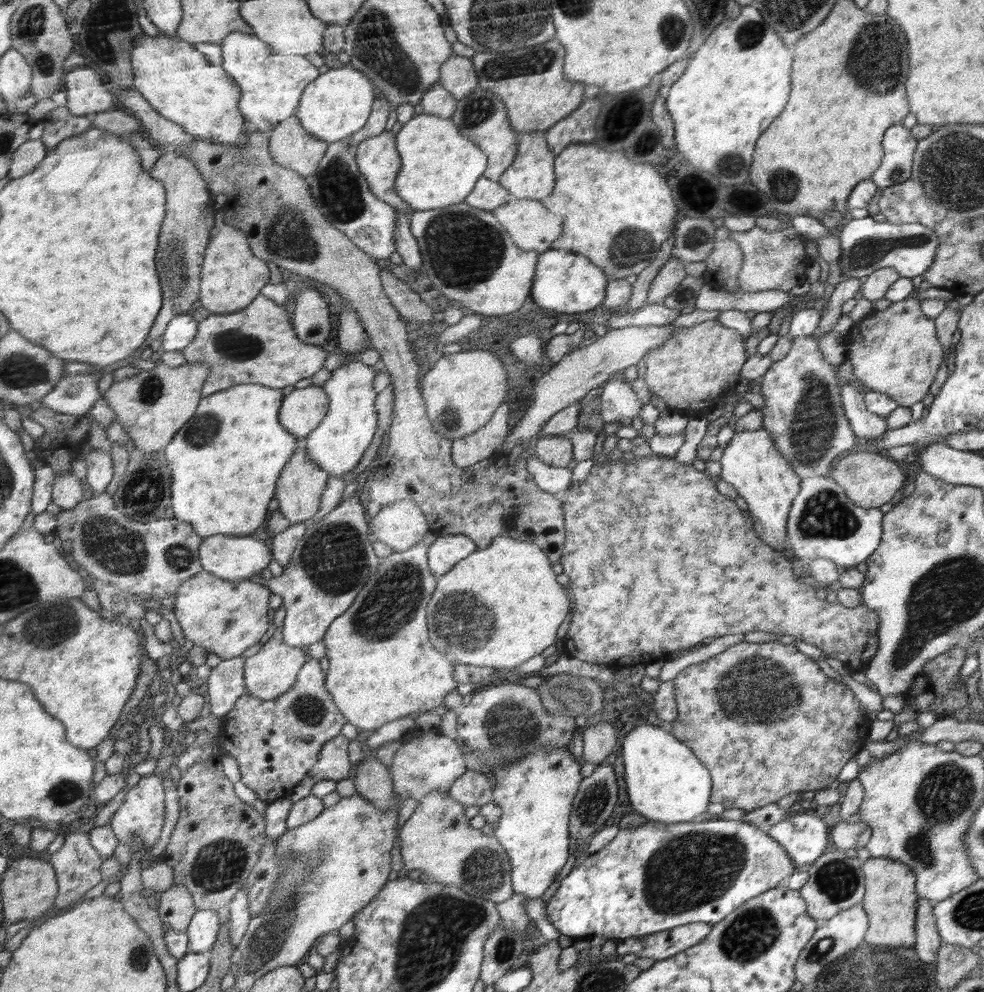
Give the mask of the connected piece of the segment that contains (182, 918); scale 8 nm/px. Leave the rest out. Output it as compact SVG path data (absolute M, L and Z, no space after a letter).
M178 884L162 894L158 909L172 929L186 932L199 911L192 891L186 885Z

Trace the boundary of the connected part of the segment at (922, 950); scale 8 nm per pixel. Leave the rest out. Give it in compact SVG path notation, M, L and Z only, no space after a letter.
M919 899L915 922L915 953L922 962L930 964L937 961L937 950L943 943L939 935L932 899Z

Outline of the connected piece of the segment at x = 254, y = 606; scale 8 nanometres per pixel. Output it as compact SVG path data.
M204 569L185 582L177 595L176 615L187 640L208 649L225 660L240 656L246 648L260 642L268 630L268 598L270 590L250 579L239 581L220 578Z

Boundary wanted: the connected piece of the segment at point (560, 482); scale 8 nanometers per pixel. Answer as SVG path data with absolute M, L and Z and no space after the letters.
M536 455L528 458L528 470L542 491L559 495L572 485L572 470L568 467L550 466Z

